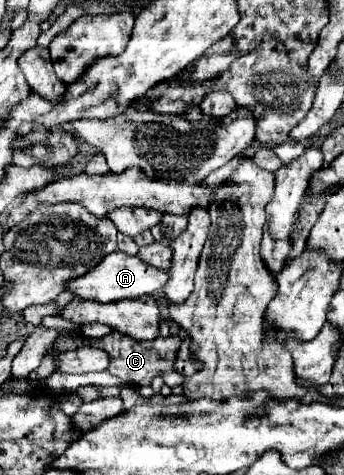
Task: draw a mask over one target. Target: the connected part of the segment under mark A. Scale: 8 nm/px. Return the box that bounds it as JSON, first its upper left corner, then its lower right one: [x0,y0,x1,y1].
[67,251,167,303]

